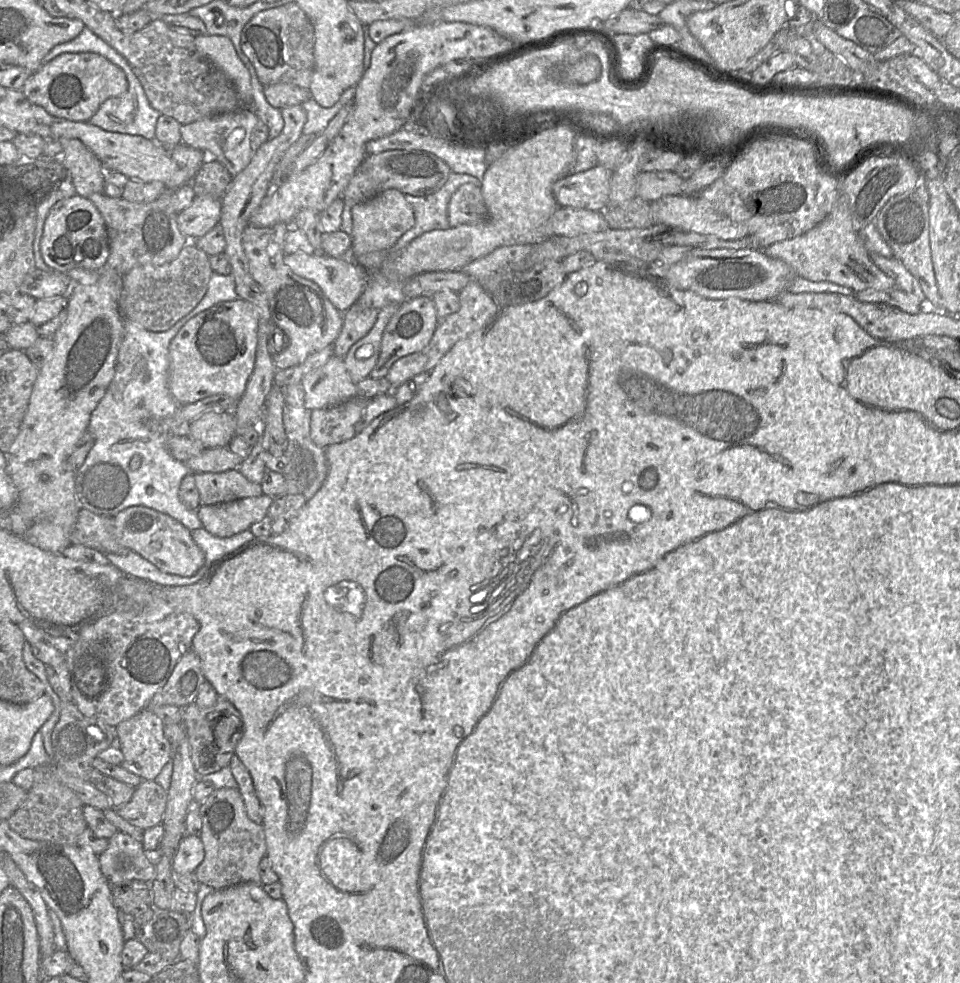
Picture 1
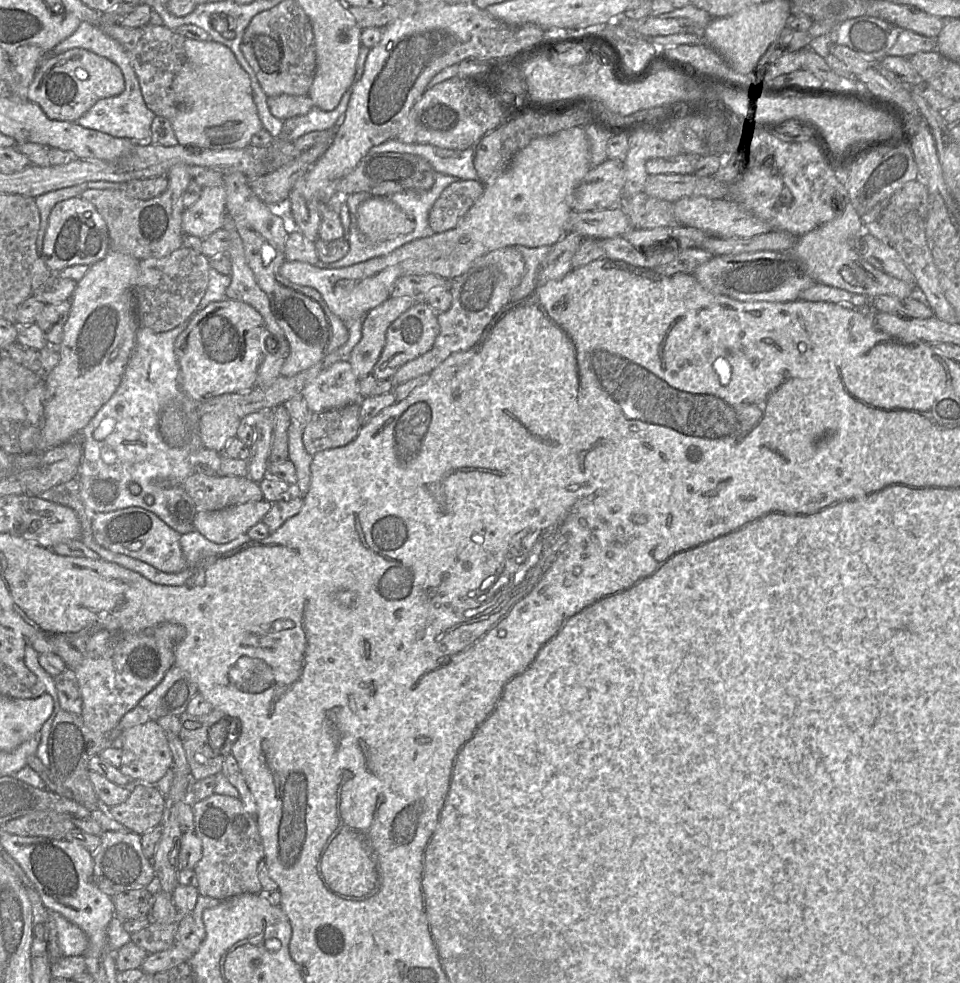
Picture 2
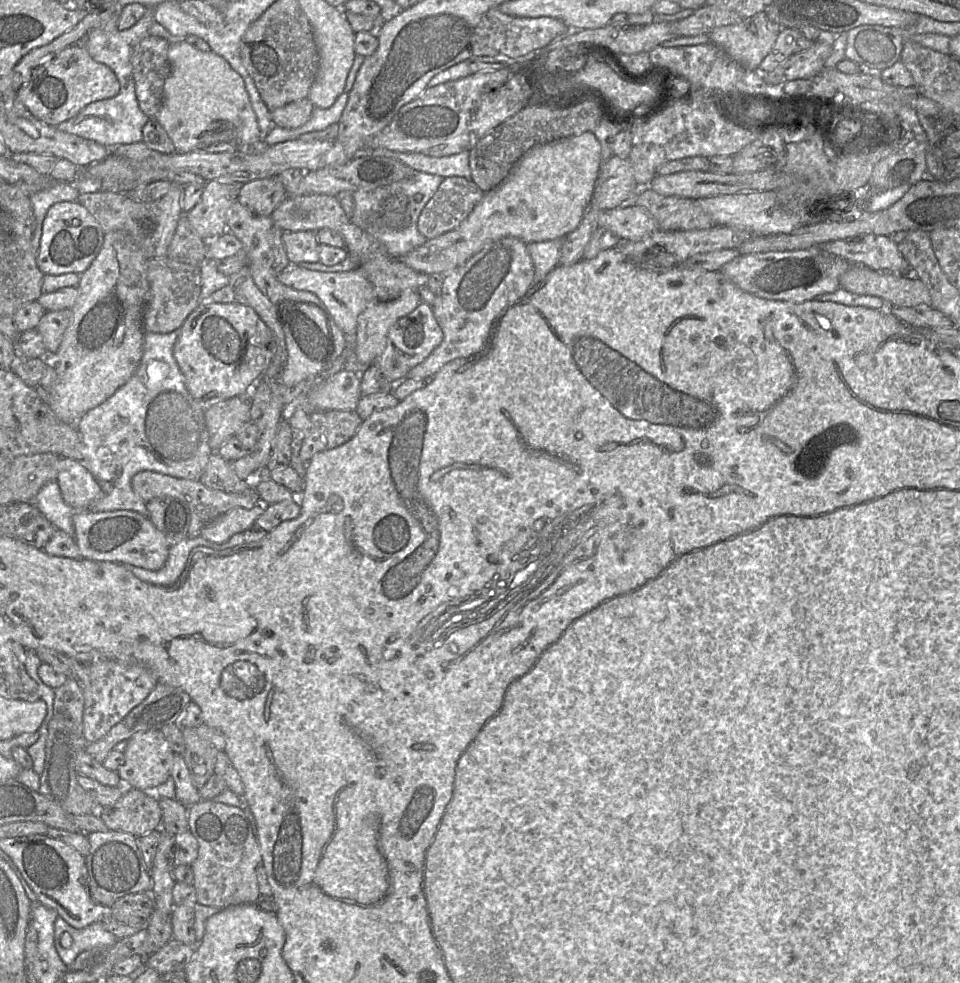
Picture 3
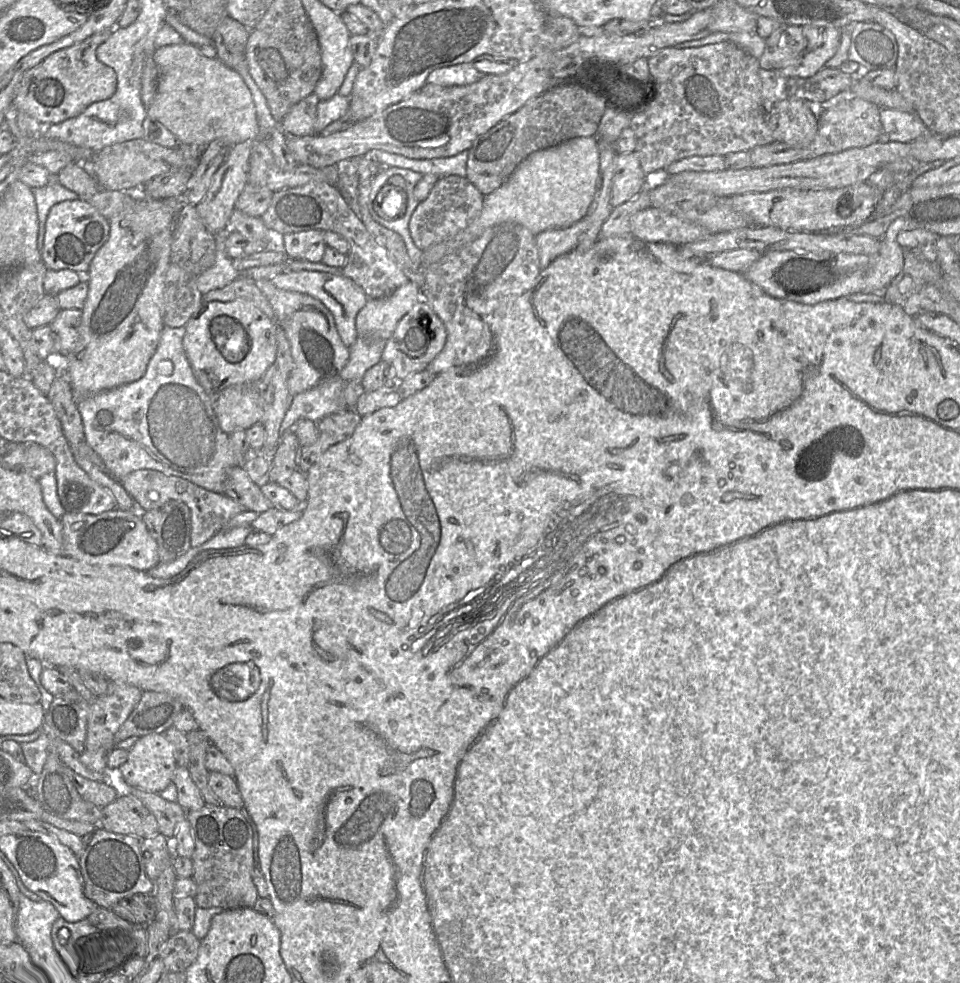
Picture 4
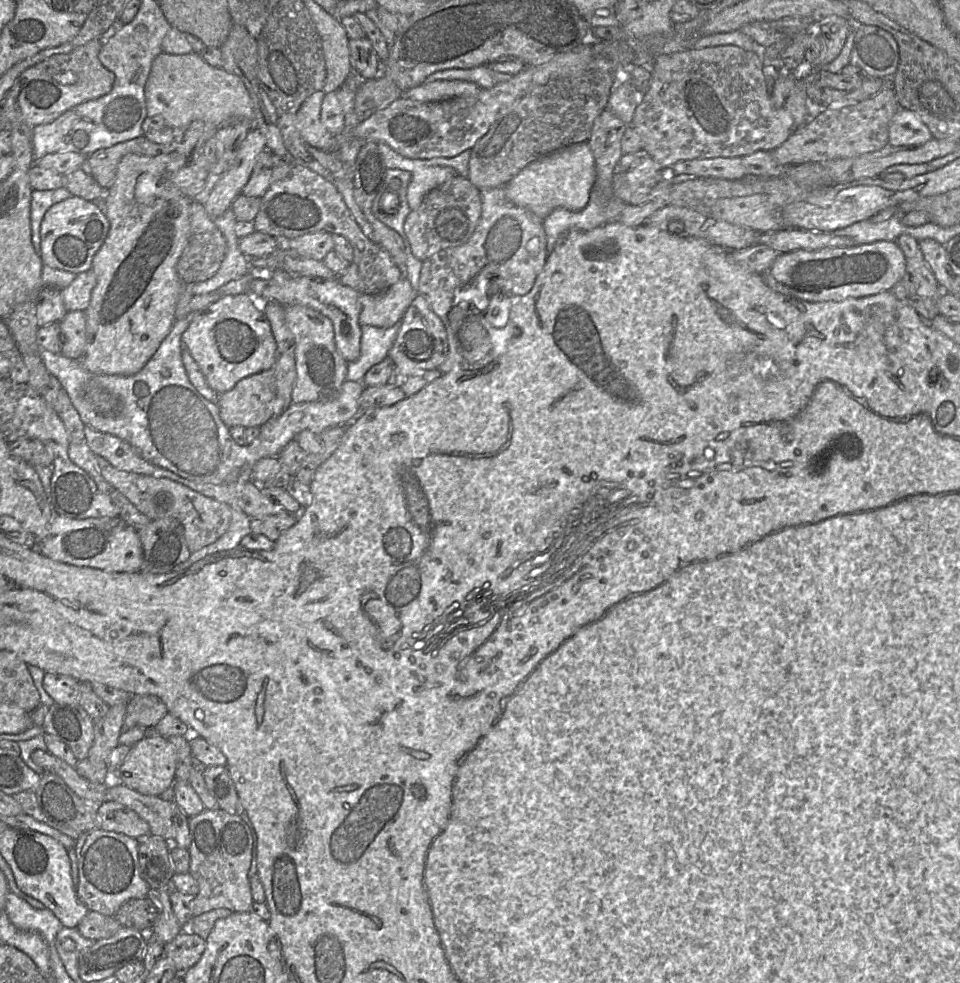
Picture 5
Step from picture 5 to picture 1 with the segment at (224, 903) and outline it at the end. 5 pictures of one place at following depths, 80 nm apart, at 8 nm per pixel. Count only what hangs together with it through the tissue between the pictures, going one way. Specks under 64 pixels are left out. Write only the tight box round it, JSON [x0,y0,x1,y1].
[194,789,267,890]

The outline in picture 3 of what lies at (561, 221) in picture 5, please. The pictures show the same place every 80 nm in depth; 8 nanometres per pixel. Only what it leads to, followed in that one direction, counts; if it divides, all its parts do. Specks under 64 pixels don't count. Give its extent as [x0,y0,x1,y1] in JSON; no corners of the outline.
[526,237,564,286]

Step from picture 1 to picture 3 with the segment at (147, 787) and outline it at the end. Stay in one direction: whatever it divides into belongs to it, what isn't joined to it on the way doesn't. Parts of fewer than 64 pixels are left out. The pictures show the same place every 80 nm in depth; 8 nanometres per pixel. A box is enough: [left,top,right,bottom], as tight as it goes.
[98,789,162,837]

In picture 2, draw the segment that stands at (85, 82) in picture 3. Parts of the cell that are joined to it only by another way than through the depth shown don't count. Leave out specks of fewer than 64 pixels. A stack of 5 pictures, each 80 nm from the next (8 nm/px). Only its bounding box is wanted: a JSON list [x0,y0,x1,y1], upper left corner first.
[26,48,124,122]

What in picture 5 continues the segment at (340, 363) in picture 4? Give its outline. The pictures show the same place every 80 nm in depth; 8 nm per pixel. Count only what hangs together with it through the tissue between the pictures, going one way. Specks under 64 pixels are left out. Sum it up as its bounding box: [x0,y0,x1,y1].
[284,305,348,403]

